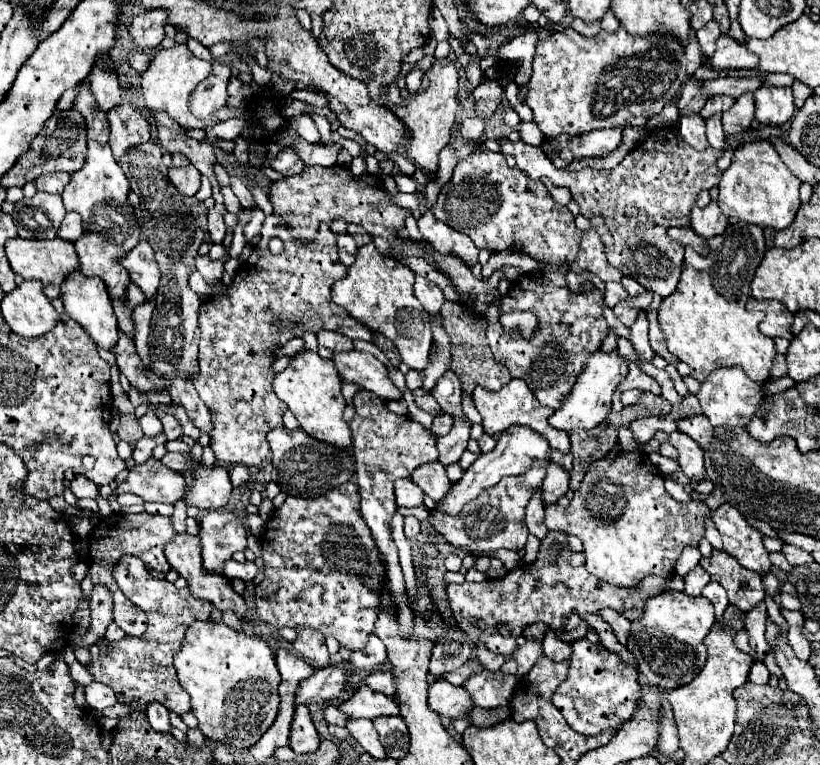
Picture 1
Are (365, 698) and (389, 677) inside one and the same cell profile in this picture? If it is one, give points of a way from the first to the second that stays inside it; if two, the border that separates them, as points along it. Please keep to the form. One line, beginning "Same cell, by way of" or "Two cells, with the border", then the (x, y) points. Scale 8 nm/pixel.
Two cells, with the border (363, 681), (375, 692), (386, 694), (388, 697), (395, 696)

